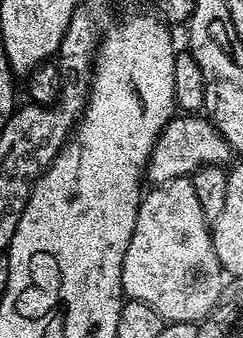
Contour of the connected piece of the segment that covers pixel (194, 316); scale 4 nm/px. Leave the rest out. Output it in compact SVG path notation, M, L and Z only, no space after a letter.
M181 176L167 184L159 184L151 187L149 191L143 195L142 204L138 207L138 213L136 214L136 230L132 230L132 242L128 242L128 250L124 254L122 291L129 299L139 300L148 306L152 306L152 310L156 310L156 314L160 314L163 321L166 322L201 322L205 320L206 317L210 315L212 309L218 305L218 299L222 297L222 267L214 253L214 237L212 235L211 225L206 219L204 210L200 210L200 202L196 199L193 179Z

